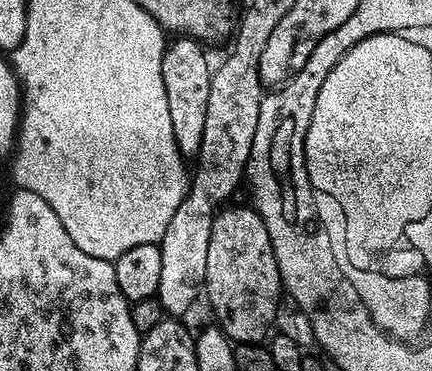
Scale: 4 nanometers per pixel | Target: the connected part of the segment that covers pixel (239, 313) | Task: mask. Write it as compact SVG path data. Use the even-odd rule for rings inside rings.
M243 205L227 208L220 208L212 219L204 277L205 298L207 297L216 319L219 320L216 321L218 328L222 329L226 337L230 337L235 343L259 343L272 332L271 324L279 313L279 296L282 298L285 293L283 280L279 274L277 259L273 255L269 231L265 231L265 223L258 213L254 208L247 206L246 209Z

